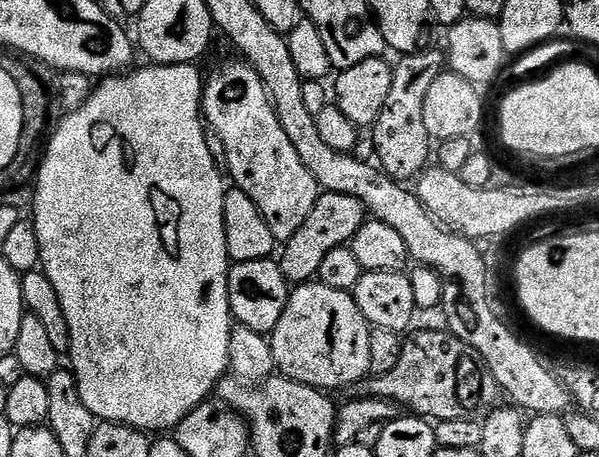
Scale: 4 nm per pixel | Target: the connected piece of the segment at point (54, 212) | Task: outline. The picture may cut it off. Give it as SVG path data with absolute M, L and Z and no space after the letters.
M170 63L167 65L147 65L141 71L129 70L127 73L117 73L101 78L93 86L92 93L88 100L81 107L70 113L61 121L59 127L51 132L52 140L48 143L48 152L44 155L44 164L38 167L38 174L35 176L35 204L34 222L38 233L38 245L40 246L40 267L50 277L50 285L54 285L54 293L58 293L58 301L62 301L62 313L66 313L66 321L70 329L70 370L78 381L78 393L82 393L82 405L94 413L97 420L105 423L121 423L127 427L137 427L139 431L153 433L168 433L178 426L186 416L196 407L205 406L209 402L208 394L219 388L221 379L229 374L230 364L230 333L234 326L232 310L230 309L230 297L228 296L228 268L230 260L226 249L226 233L224 232L224 193L220 172L222 168L210 157L210 145L208 144L209 132L206 130L205 120L202 118L202 104L204 101L205 76L200 76L199 66L190 63Z

